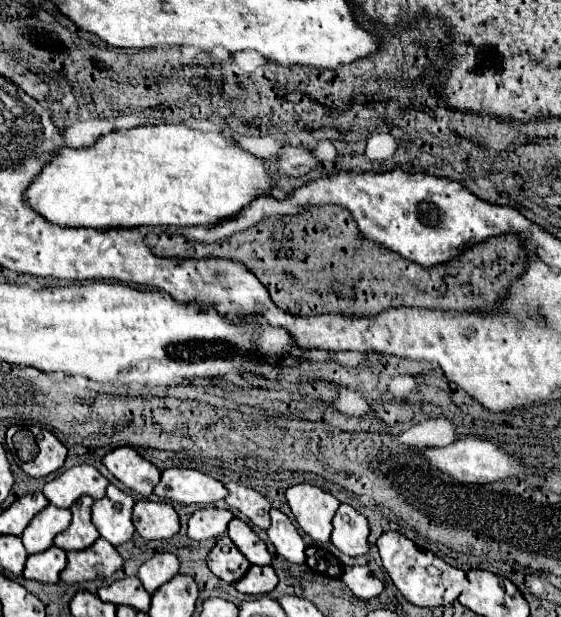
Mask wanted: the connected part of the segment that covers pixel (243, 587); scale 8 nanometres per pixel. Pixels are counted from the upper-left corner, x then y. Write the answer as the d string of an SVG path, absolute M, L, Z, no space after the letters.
M250 566L250 570L236 582L236 590L242 594L268 594L276 588L278 578L272 566Z

